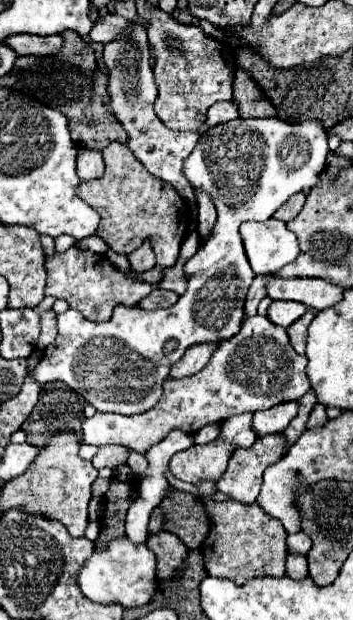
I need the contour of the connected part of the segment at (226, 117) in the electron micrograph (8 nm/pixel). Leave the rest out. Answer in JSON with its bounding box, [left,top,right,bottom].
[205,101,239,127]

